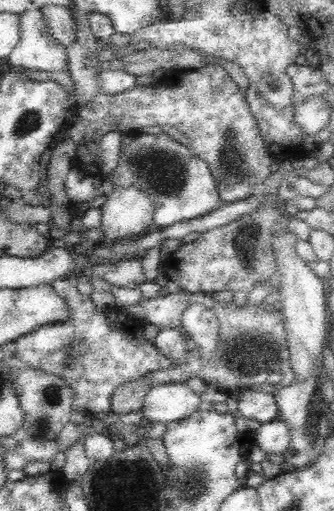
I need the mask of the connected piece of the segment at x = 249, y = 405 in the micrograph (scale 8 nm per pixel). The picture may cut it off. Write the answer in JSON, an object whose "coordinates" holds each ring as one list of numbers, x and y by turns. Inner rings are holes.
{"coordinates":[[247,389,238,394,238,415,263,423,275,420,278,406,273,394]]}

